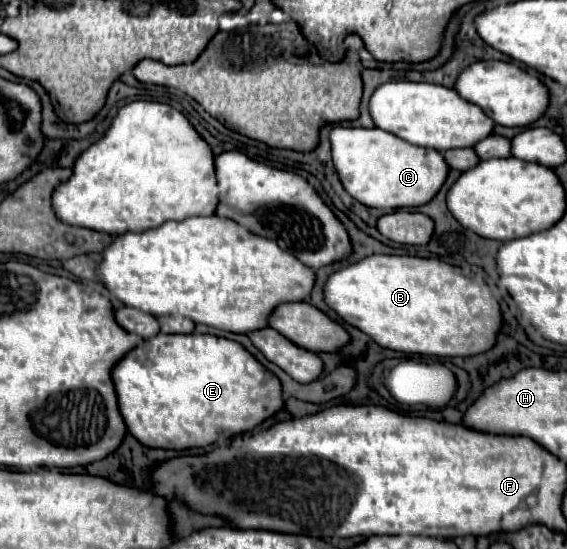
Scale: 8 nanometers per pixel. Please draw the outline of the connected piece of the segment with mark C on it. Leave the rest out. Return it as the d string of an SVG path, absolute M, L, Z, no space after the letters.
M337 126L329 134L333 166L347 194L369 208L409 208L427 204L447 178L447 164L433 148L413 146L395 134L379 128L343 128Z

